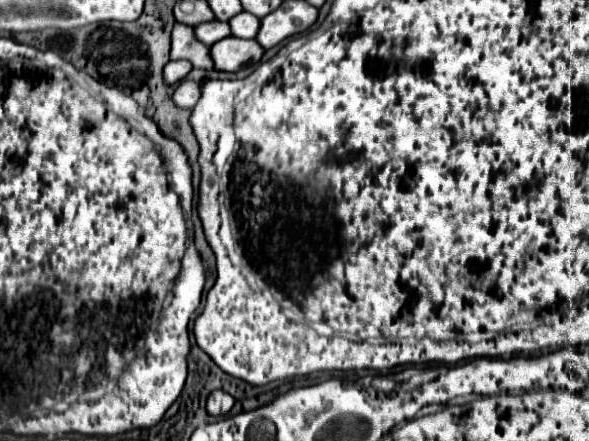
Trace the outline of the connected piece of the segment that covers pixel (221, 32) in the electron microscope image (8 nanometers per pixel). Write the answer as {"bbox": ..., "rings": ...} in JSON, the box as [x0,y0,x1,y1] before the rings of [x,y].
{"bbox":[194,20,232,46],"rings":[[[212,20],[212,22],[204,22],[204,24],[198,24],[194,28],[196,32],[196,38],[206,44],[206,46],[212,46],[216,44],[220,38],[228,38],[232,32],[228,28],[228,22],[220,22],[220,20]]]}

